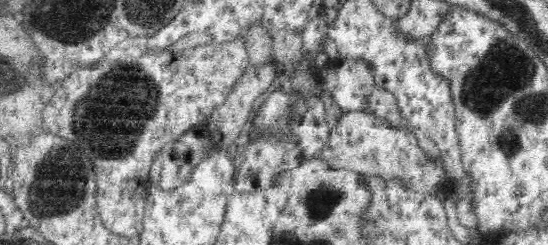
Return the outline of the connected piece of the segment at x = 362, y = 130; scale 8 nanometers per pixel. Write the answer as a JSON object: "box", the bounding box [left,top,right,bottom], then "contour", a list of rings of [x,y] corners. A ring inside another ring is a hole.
{"box":[319,111,448,196],"contour":[[[343,111],[338,124],[332,128],[327,142],[320,148],[319,160],[334,170],[350,170],[354,173],[381,174],[383,178],[400,178],[411,190],[433,196],[434,186],[448,181],[442,165],[431,164],[418,149],[412,131],[394,129],[386,120],[360,111]]]}

